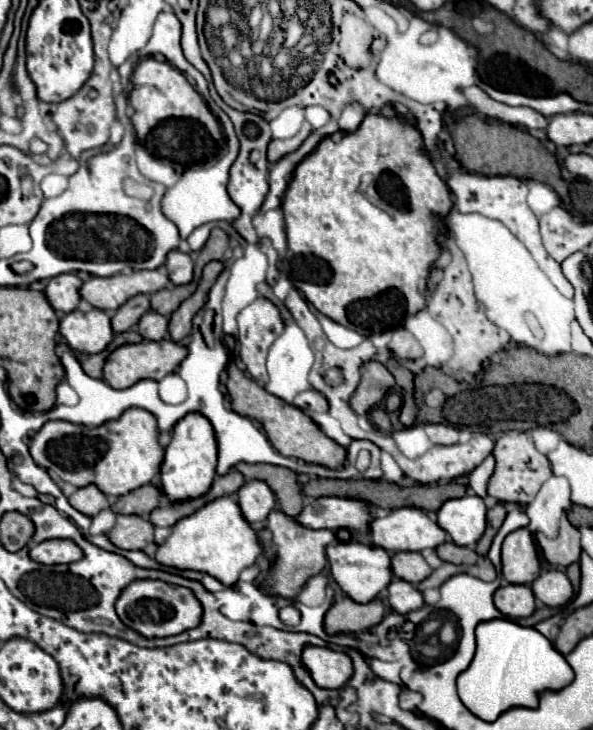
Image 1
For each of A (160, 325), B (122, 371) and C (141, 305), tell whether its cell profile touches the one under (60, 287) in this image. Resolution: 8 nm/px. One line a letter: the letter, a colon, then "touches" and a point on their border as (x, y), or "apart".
A: apart
B: apart
C: apart

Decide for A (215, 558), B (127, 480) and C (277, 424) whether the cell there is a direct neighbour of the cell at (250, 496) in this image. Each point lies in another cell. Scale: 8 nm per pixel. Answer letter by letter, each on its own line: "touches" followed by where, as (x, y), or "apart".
A: touches (240, 512)
B: apart
C: apart

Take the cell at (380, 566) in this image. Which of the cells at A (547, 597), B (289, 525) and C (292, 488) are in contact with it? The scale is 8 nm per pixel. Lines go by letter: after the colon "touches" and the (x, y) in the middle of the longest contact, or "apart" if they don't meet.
A: apart
B: touches (326, 554)
C: apart

